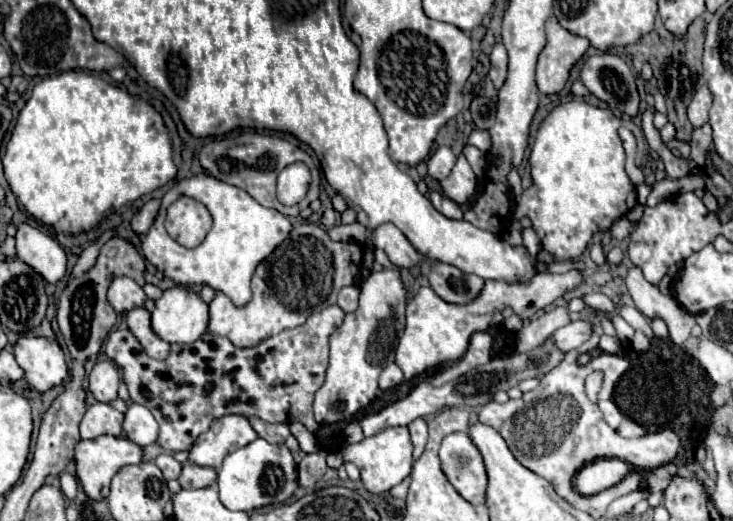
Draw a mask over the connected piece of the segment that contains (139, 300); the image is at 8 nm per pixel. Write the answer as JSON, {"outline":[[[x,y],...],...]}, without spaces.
{"outline":[[[116,277],[108,289],[108,301],[120,313],[126,313],[134,307],[144,305],[144,299],[146,295],[142,287],[128,277]]]}

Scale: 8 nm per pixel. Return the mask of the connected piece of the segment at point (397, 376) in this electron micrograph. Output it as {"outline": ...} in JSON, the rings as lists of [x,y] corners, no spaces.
{"outline":[[[390,363],[390,365],[382,371],[382,375],[380,375],[380,389],[396,387],[396,385],[402,383],[402,379],[404,379],[404,375],[402,375],[400,367],[398,367],[396,363]]]}

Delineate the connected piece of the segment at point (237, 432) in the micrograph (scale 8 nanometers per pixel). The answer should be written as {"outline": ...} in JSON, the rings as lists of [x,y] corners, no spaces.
{"outline":[[[224,415],[210,423],[210,429],[202,433],[190,449],[190,461],[204,467],[218,469],[222,459],[238,447],[244,447],[256,439],[256,431],[244,415]]]}

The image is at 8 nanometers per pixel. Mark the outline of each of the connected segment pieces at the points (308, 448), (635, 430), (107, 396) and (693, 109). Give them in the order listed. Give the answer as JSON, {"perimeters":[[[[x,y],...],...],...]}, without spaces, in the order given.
{"perimeters":[[[[290,423],[290,431],[292,431],[292,435],[298,439],[298,443],[300,443],[300,449],[304,451],[304,453],[312,453],[312,451],[316,451],[318,449],[318,443],[316,443],[316,437],[302,425],[302,423]]],[[[626,417],[626,419],[620,423],[618,433],[620,433],[622,437],[642,437],[642,435],[646,433],[646,429],[644,429],[644,427],[640,427],[638,423],[634,423],[632,419],[628,419],[628,417]]],[[[108,359],[98,361],[90,371],[90,391],[96,397],[96,401],[102,403],[114,401],[118,397],[118,387],[120,387],[120,375],[114,363]]],[[[702,87],[696,91],[694,99],[688,105],[688,119],[694,127],[702,127],[704,123],[708,123],[708,109],[712,105],[712,95],[708,91],[708,87]]]]}

